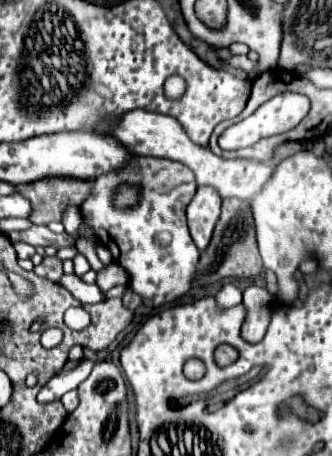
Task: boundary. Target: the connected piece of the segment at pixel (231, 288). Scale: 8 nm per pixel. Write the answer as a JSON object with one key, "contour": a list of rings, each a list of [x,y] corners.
{"contour":[[[226,283],[218,293],[216,293],[216,305],[218,309],[230,309],[234,305],[242,303],[242,291],[234,283]]]}

